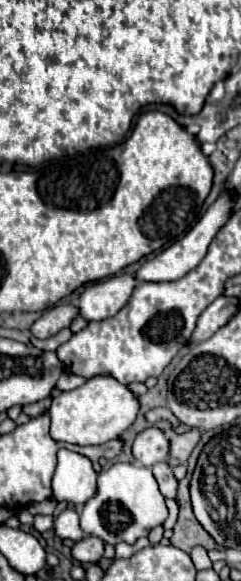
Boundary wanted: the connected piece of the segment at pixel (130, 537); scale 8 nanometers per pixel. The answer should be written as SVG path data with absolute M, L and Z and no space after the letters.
M117 462L97 476L97 492L85 502L81 512L81 530L111 546L119 542L135 544L139 538L147 536L151 528L161 526L167 516L169 510L165 506L165 496L161 494L151 468Z

